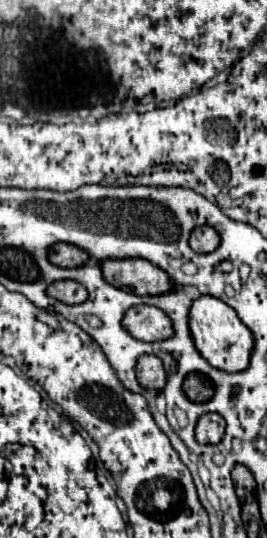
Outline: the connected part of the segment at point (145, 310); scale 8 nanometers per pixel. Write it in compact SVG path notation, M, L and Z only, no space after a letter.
M150 305L130 307L122 317L122 327L140 341L162 341L172 337L172 323L164 311Z

